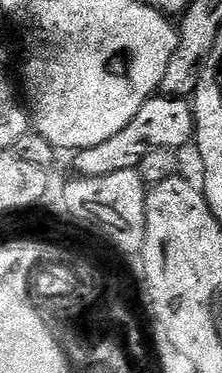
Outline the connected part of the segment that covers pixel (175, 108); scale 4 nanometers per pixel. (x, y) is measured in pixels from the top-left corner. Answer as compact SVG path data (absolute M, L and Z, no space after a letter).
M156 94L131 117L127 129L115 133L115 137L103 141L103 145L91 145L87 149L76 152L72 156L73 167L78 176L105 177L107 173L123 173L132 171L149 151L155 149L181 149L185 142L192 140L195 135L193 108L189 99L174 99L172 95Z

